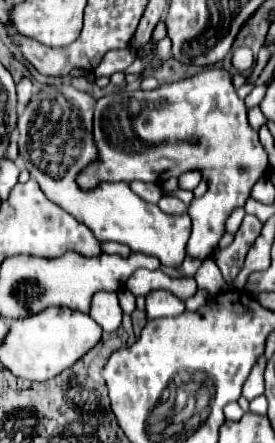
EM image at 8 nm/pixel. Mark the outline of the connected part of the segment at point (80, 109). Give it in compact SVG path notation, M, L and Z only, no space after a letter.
M54 84L40 90L24 114L18 116L20 158L46 198L86 224L98 240L130 246L134 252L156 256L162 266L178 268L186 258L186 242L190 238L190 216L186 212L166 214L156 204L136 196L126 182L104 182L90 192L82 192L76 186L78 172L96 158L96 148L92 146L94 102L90 94L70 84Z

